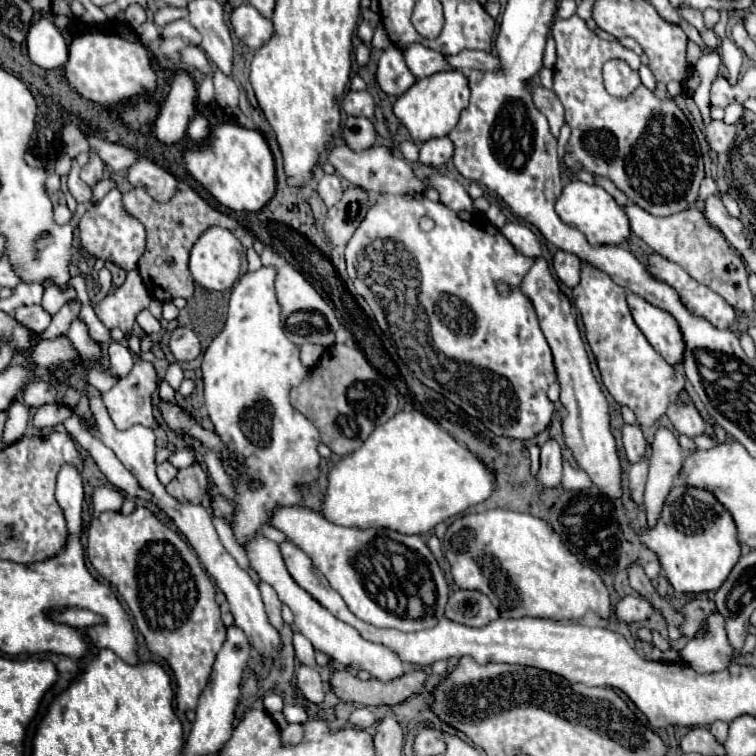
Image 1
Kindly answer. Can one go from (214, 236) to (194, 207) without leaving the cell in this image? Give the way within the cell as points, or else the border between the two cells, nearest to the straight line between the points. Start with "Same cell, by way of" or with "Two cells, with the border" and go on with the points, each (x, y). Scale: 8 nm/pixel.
Two cells, with the border (196, 284), (189, 271), (188, 262), (191, 249), (197, 242), (199, 235), (204, 233), (209, 227), (214, 226), (224, 227), (235, 233)

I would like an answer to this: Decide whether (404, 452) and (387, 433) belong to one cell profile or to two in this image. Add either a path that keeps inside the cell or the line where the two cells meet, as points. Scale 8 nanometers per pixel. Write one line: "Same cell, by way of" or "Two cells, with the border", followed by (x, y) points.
Same cell, by way of (397, 443)

